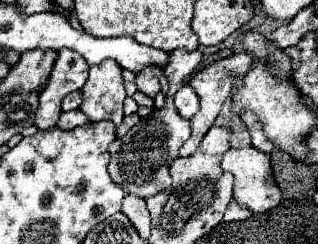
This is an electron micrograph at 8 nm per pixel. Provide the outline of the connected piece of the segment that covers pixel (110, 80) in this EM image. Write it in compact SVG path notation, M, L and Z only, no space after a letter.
M108 59L96 67L90 67L90 77L80 91L80 111L86 113L90 121L110 119L116 127L122 123L122 103L126 99L126 91L120 65Z

